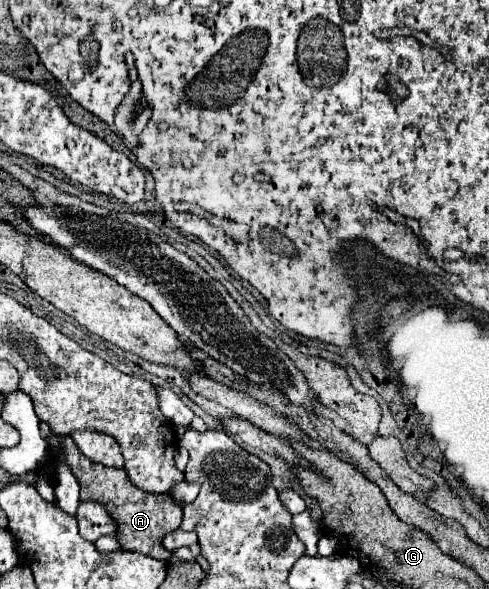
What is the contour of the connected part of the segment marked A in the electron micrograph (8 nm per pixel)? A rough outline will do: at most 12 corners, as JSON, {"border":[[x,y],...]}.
{"border":[[70,436],[64,458],[80,500],[118,522],[122,548],[168,562],[162,538],[182,524],[172,496],[92,464]]}

